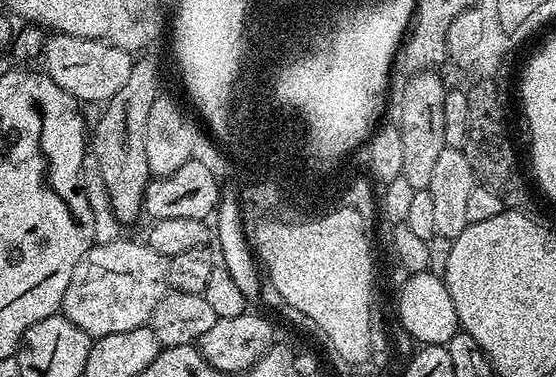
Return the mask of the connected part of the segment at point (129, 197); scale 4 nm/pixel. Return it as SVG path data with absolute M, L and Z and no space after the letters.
M141 53L134 58L131 73L115 97L104 104L97 124L91 127L91 151L97 160L97 173L107 185L113 215L129 225L142 218L145 205L145 186L151 178L147 165L146 130L151 104L162 90L161 67L153 53Z

